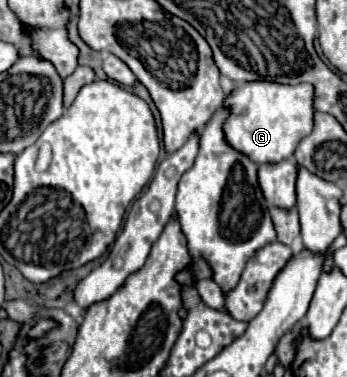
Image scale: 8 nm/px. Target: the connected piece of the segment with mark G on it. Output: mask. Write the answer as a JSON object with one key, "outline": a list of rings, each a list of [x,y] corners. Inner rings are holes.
{"outline":[[[267,80],[243,82],[233,86],[225,104],[231,106],[231,116],[223,126],[227,142],[257,164],[291,158],[299,140],[315,128],[315,88],[311,84],[287,86]]]}

